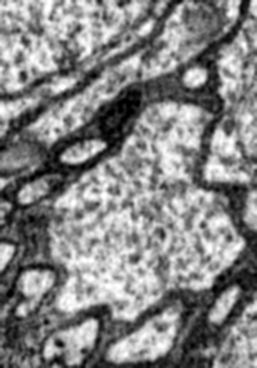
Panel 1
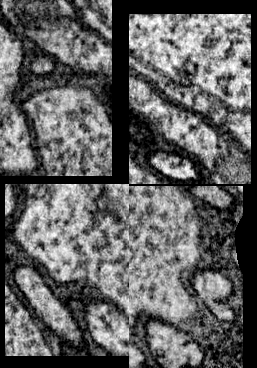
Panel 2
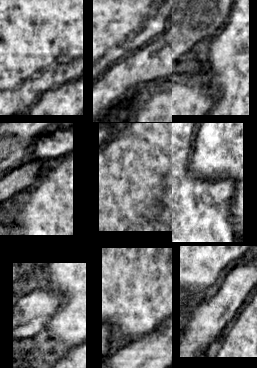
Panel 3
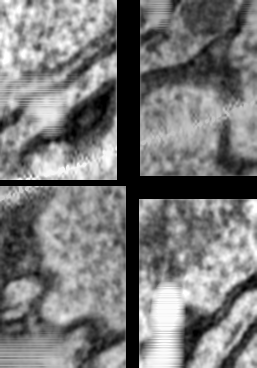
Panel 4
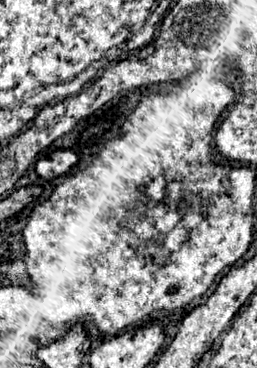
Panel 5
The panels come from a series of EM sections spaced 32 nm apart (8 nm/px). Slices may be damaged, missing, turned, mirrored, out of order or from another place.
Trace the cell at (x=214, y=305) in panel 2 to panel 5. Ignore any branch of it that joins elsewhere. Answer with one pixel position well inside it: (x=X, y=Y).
(x=8, y=304)

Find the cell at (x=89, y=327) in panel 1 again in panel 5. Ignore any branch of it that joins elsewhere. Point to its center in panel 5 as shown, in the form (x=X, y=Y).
(x=64, y=356)

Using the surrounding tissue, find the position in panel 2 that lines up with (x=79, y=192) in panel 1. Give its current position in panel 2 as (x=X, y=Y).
(x=163, y=193)

